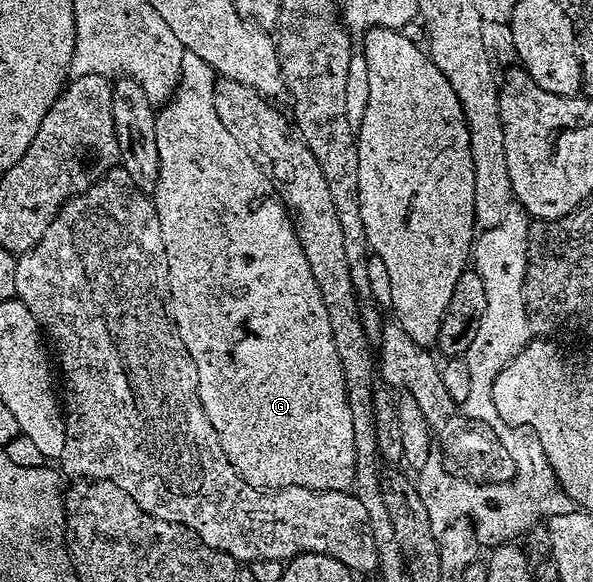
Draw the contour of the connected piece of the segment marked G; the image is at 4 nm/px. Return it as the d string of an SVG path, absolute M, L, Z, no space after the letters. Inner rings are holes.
M189 53L182 56L182 76L178 82L178 88L174 90L174 96L167 103L161 104L160 110L155 114L156 121L156 153L158 154L158 180L156 181L156 189L152 193L154 208L160 217L160 233L164 237L164 249L166 254L170 256L170 273L173 282L182 292L178 295L178 312L173 312L172 318L175 327L178 328L180 337L184 341L184 345L188 349L188 353L192 357L192 361L196 365L196 373L198 374L198 396L204 405L204 413L208 413L208 421L212 425L212 429L216 429L216 437L220 437L220 445L224 449L224 453L228 457L228 461L240 473L240 477L244 477L244 481L248 481L252 486L259 489L281 489L284 487L307 487L313 491L326 491L330 487L346 487L346 482L354 479L354 442L352 441L352 413L348 413L348 401L346 400L346 386L344 385L344 373L340 365L340 357L336 353L336 341L332 341L332 325L328 321L328 309L324 309L324 297L320 297L320 289L316 285L316 277L312 277L312 269L308 265L308 257L304 257L304 249L298 243L298 233L292 222L291 216L288 214L287 208L284 206L281 198L277 194L272 193L272 184L268 178L267 172L256 162L248 157L248 153L244 153L244 149L240 149L240 145L236 145L235 139L228 133L228 129L224 129L224 125L220 125L220 117L216 117L216 107L214 105L214 85L216 82L216 73L205 63L200 57ZM260 237L266 237L266 287L258 287L258 273L250 273L250 287L242 287L242 279L228 279L228 283L222 283L220 277L218 283L210 283L216 278L216 269L213 267L222 267L226 265L226 255L248 255L248 253L260 253ZM177 251L187 251L190 255L176 255ZM205 291L214 294L214 312L207 317L204 312L198 311L198 295L202 295Z

